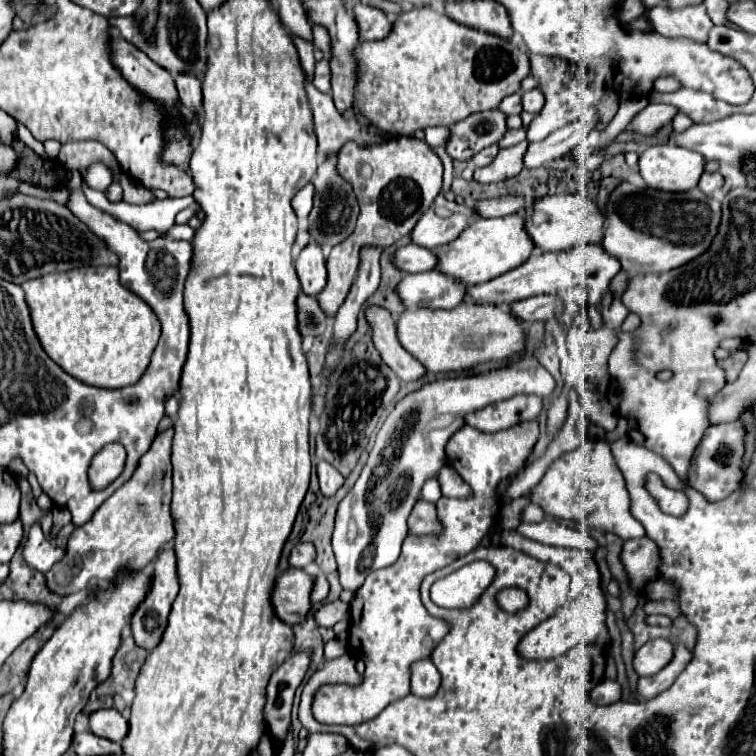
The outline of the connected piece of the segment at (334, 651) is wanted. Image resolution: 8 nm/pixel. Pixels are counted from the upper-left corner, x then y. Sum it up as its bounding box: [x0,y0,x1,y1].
[324,638,347,660]

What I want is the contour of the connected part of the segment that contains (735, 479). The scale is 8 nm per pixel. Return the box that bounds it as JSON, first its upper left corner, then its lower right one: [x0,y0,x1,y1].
[688,421,744,501]

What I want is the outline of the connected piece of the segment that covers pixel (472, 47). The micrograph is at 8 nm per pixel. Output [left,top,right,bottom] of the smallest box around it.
[354,7,530,135]

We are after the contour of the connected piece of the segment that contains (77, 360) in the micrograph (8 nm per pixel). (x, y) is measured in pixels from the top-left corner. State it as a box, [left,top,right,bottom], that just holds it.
[20,267,160,389]

